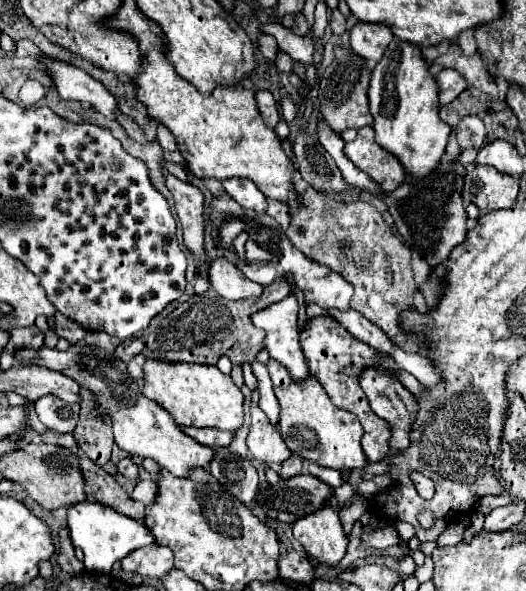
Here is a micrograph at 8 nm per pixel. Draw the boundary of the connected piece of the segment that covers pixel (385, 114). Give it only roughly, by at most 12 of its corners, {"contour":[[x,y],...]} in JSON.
{"contour":[[398,38],[372,72],[376,142],[410,180],[450,126],[418,46]]}

